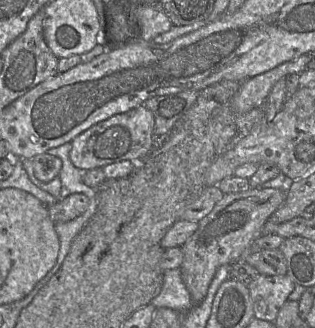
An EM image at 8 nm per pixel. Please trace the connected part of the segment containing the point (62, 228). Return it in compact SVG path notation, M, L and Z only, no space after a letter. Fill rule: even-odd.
M96 198L89 202L86 211L79 217L76 217L67 222L55 224L57 235L61 234L60 249L56 263L53 266L53 268L36 284L34 289L25 298L18 300L19 302L23 302L23 308L25 308L30 304L30 302L34 299L34 297L40 291L40 289L59 270L66 255L69 252L72 240L84 228L89 219L94 215L95 211L96 211Z

